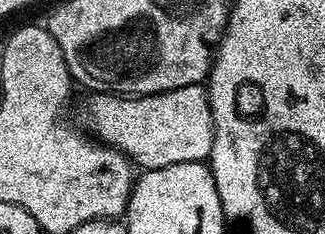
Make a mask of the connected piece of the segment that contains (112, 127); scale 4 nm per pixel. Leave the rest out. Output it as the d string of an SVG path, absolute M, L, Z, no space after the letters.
M205 84L145 95L91 92L87 97L90 98L82 105L85 128L103 145L110 145L130 158L139 170L172 167L172 163L192 163L209 158L214 124L210 94Z

